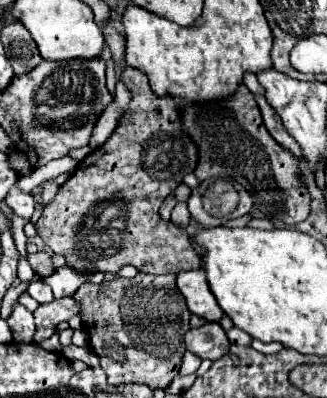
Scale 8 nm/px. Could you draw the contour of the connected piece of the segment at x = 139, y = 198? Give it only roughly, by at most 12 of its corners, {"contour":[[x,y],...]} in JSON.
{"contour":[[132,66],[120,126],[44,206],[82,272],[200,268],[158,210],[196,168],[174,96]]}

